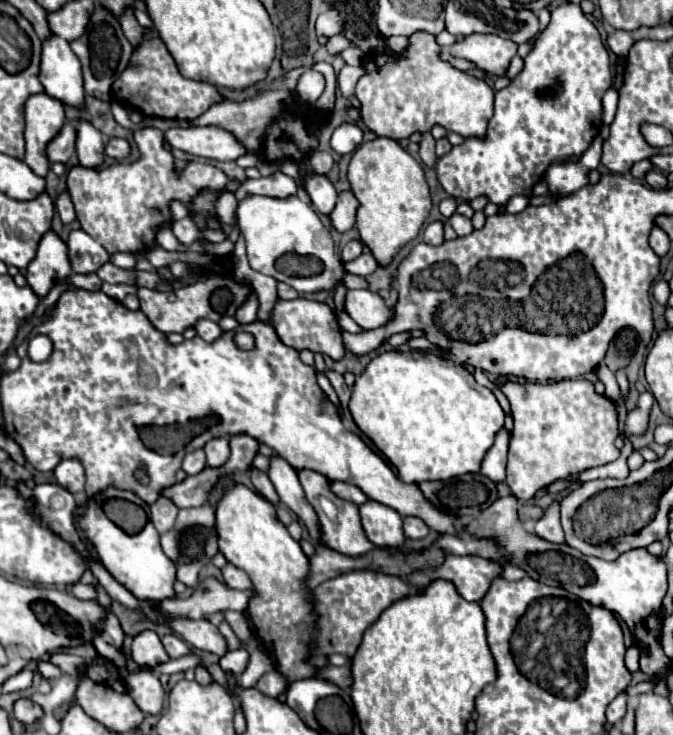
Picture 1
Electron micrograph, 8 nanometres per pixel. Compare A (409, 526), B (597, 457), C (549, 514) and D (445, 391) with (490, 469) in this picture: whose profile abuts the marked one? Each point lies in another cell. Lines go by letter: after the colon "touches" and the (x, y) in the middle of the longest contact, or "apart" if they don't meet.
A: apart
B: touches (507, 458)
C: apart
D: touches (489, 449)

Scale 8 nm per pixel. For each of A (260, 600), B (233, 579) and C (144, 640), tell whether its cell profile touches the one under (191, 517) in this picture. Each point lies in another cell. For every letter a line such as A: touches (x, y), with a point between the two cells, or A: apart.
A: touches (213, 518)
B: apart
C: apart

